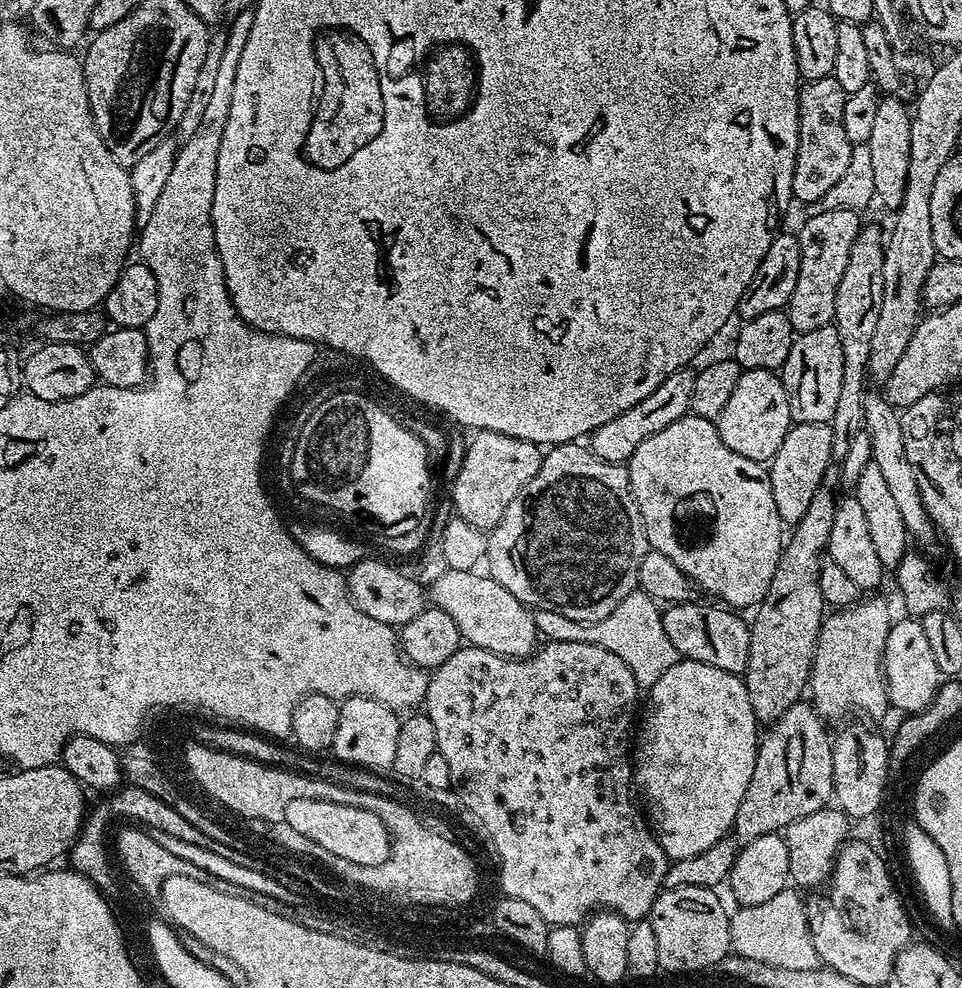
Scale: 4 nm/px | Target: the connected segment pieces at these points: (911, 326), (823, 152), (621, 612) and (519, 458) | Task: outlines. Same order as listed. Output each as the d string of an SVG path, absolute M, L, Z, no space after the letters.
M906 188L906 194L899 208L895 209L896 221L892 224L884 245L882 262L882 307L878 313L878 322L874 329L874 339L870 345L868 375L874 381L887 381L889 375L898 366L910 338L914 338L916 325L922 319L922 293L924 283L936 263L934 246L934 226L930 224L930 194L934 188Z
M833 76L809 80L800 90L800 121L798 122L798 158L794 162L792 194L804 204L819 205L826 190L835 186L846 171L854 145L846 138L842 110L846 110L848 93L838 86Z
M642 590L622 598L622 602L614 606L611 614L597 624L574 622L574 618L554 614L554 610L539 610L535 613L535 618L537 633L545 641L590 642L610 650L610 654L618 654L618 658L622 658L622 662L630 666L637 684L644 690L652 689L654 682L658 682L658 678L662 678L662 674L670 670L670 666L674 666L678 659L674 642L666 638L661 605Z
M477 431L473 436L476 437L469 442L452 484L452 504L456 507L457 517L465 519L471 526L490 530L498 526L502 514L506 514L506 506L518 498L522 486L538 474L542 448L539 444L501 432Z

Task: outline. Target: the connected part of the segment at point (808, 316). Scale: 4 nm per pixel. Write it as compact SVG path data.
M816 210L812 217L798 228L802 246L802 266L798 266L798 286L790 294L786 309L793 333L818 330L834 321L834 298L838 284L846 274L846 262L850 258L850 246L858 238L862 227L861 213L854 210Z

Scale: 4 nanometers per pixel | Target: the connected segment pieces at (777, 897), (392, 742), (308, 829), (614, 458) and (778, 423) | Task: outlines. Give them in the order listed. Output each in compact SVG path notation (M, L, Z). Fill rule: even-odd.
M793 890L774 894L774 898L749 908L740 906L731 913L732 952L746 958L758 959L760 962L774 966L806 970L817 967L814 942L810 938L808 919L804 909L805 901Z
M349 696L340 704L338 730L332 739L331 755L336 755L333 757L345 765L361 769L391 769L400 721L401 717L382 702L371 700L369 696Z
M294 798L286 806L283 821L298 830L299 834L318 843L331 854L338 854L349 862L359 866L376 867L388 860L392 849L392 840L388 836L388 827L370 810L358 806L348 806L338 802L322 802L310 798Z
M691 367L680 368L674 374L670 374L670 378L666 378L666 382L662 382L662 386L658 386L658 390L650 394L650 398L642 398L638 406L618 414L618 418L610 418L606 426L598 426L598 430L590 437L593 454L606 462L627 462L634 454L634 450L638 450L638 446L642 446L642 442L650 438L650 434L658 434L658 430L666 430L670 422L678 422L678 418L689 415L695 381L696 372Z
M750 368L741 371L738 386L734 386L734 394L730 394L730 402L726 402L726 410L722 410L715 426L720 432L722 442L726 442L726 446L730 446L734 454L742 454L742 458L770 462L774 454L778 454L778 446L782 446L782 438L786 438L793 423L790 398L784 389L783 379L773 370Z

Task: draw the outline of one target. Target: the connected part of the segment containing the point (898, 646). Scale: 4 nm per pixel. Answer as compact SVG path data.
M916 618L898 619L891 625L885 642L883 655L884 682L888 686L888 702L893 709L901 708L901 713L911 714L922 711L936 696L942 683L942 673L938 670L938 662L934 662L934 650L930 650L930 638L926 638L923 623Z

